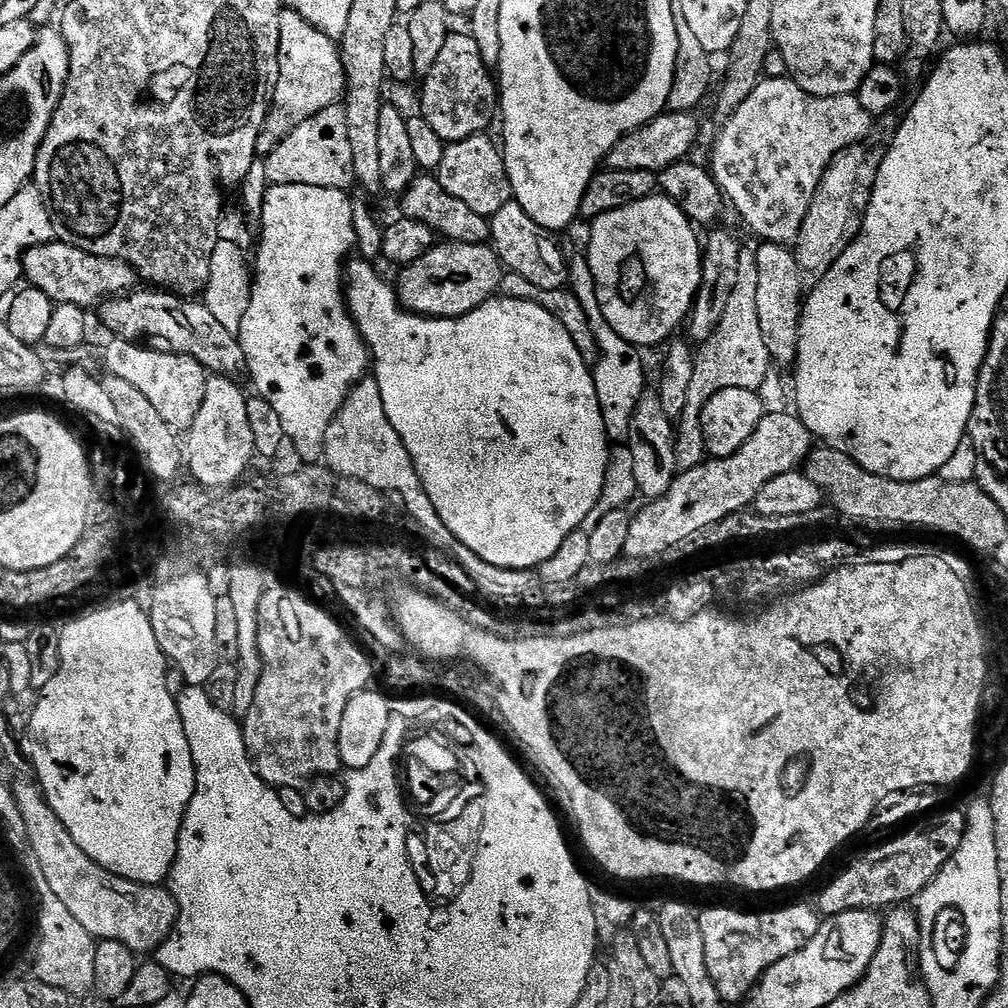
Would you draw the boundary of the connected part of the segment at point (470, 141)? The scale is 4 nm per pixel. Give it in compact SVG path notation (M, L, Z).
M487 135L471 136L465 140L449 143L442 154L442 162L438 169L438 179L446 190L446 194L454 194L454 198L466 202L474 214L492 217L502 210L502 206L513 203L514 197L510 178L506 174L504 153Z

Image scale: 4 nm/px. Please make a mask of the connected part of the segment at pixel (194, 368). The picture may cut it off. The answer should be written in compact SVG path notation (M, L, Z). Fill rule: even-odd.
M112 338L109 341L109 344L104 348L104 364L108 367L107 371L118 378L126 378L126 382L130 382L130 386L142 390L142 394L146 394L146 399L157 408L158 414L162 414L162 418L166 418L166 422L171 428L177 430L191 429L194 418L198 418L198 410L206 398L206 382L209 377L206 369L194 358L182 356L178 352L171 350L155 352L152 348L143 348L143 343L119 338Z

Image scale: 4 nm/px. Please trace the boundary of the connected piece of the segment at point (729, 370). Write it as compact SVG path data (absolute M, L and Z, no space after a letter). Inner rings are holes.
M748 262L741 266L740 281L730 298L729 306L722 315L718 328L708 341L699 345L695 353L696 365L694 378L690 381L690 391L686 397L686 410L682 410L680 419L675 425L676 434L676 467L680 472L693 470L706 459L706 442L702 434L702 410L714 394L731 388L756 390L762 386L768 371L774 368L770 350L766 350L766 341L762 339L762 330L755 326L740 328L743 324L751 325L756 307L756 279L758 270Z

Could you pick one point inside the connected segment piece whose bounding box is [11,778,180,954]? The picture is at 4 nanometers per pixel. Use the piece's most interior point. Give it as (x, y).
(109, 907)

